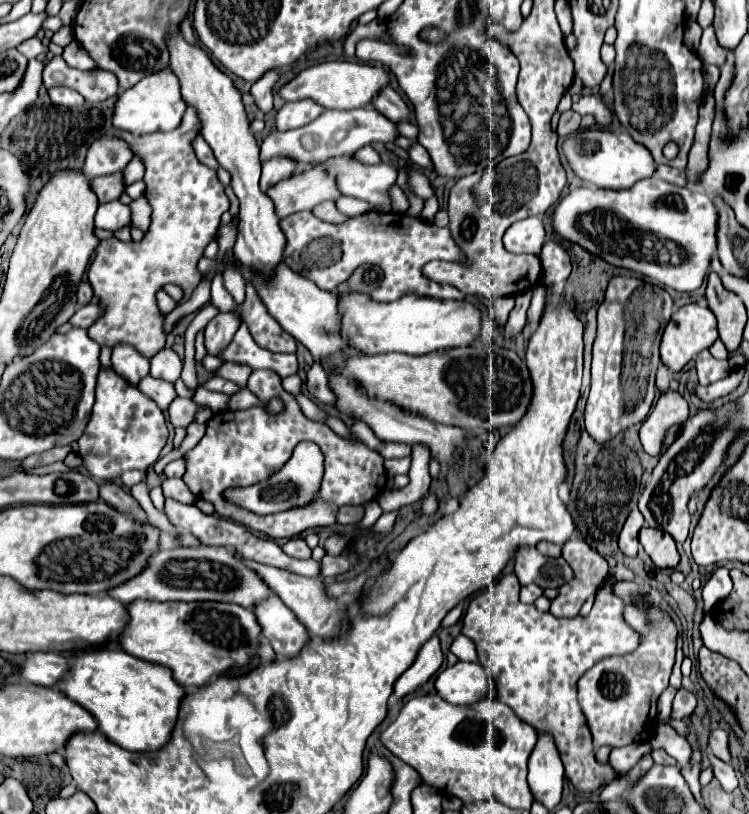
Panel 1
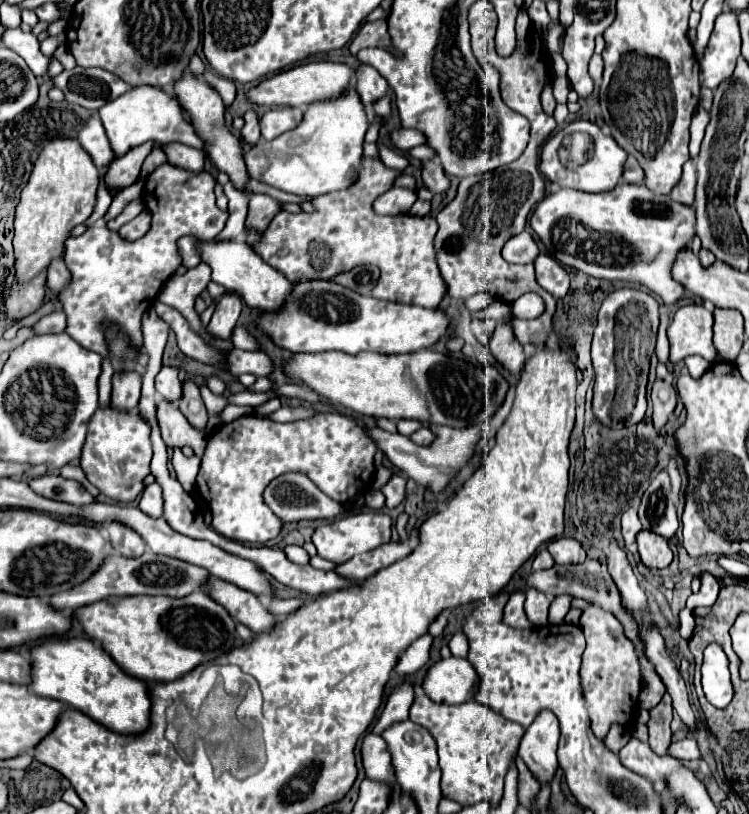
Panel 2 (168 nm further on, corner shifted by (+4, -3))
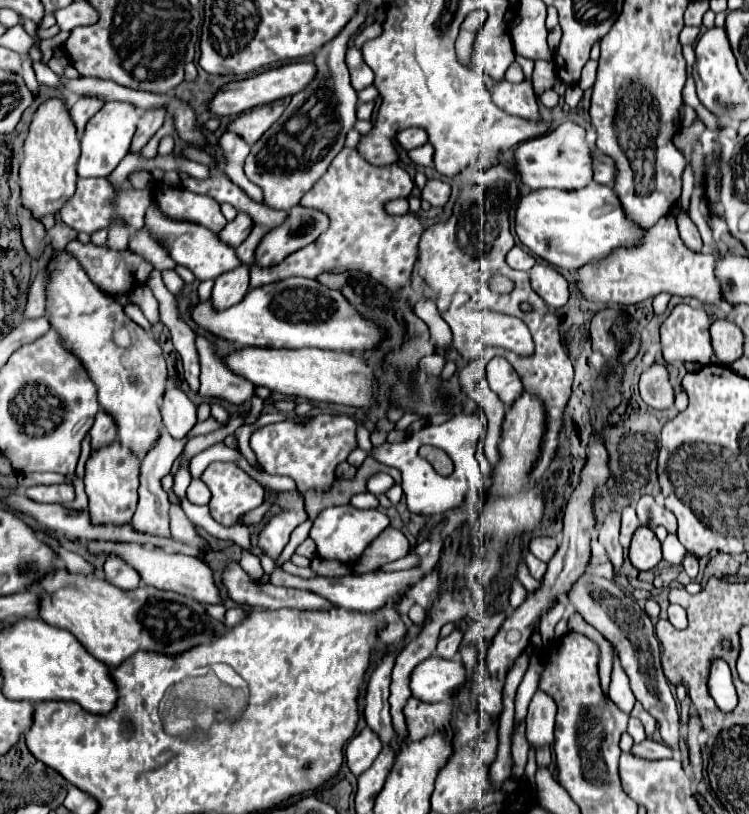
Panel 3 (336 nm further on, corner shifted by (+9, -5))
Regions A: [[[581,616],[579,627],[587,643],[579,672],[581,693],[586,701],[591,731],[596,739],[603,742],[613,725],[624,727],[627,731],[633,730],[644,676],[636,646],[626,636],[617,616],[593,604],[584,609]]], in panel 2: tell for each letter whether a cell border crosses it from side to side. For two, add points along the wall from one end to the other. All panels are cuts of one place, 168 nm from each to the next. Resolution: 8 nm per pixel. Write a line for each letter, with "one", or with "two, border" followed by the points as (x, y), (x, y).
A: one

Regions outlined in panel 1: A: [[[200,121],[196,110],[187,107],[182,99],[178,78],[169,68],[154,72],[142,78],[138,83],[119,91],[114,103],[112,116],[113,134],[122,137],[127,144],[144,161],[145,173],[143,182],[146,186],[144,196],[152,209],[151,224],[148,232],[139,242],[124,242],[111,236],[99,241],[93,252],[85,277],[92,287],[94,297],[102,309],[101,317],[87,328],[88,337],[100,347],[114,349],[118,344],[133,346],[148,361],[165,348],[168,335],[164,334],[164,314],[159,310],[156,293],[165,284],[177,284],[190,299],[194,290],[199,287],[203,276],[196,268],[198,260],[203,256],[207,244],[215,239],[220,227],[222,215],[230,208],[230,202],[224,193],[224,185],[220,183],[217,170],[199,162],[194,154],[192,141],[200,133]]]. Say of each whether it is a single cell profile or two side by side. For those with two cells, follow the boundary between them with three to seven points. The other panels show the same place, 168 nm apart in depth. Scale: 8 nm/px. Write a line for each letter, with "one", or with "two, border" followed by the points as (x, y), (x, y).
A: two, border (187, 107), (179, 125), (174, 129), (157, 130), (142, 134), (114, 130)

